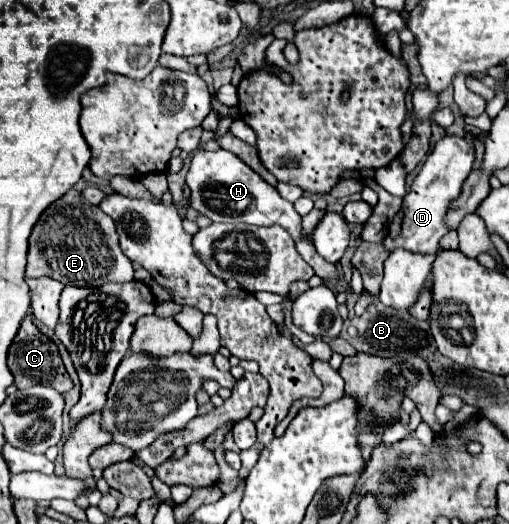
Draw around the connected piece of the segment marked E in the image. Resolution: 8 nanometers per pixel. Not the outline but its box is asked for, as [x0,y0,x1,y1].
[25,188,133,286]

